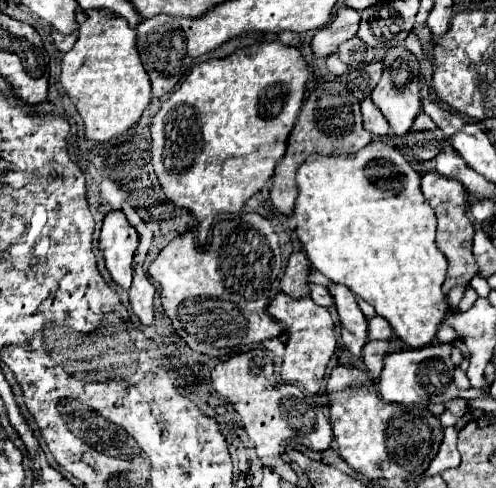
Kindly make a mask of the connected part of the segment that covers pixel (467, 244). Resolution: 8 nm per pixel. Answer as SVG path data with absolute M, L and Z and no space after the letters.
M427 172L423 178L421 178L421 192L425 196L425 200L433 206L433 194L441 194L439 196L439 204L437 204L437 218L441 222L441 236L439 242L437 242L437 248L445 254L447 262L449 262L449 270L447 270L447 278L443 282L443 292L447 294L451 288L455 286L469 286L471 278L477 274L477 264L473 262L473 252L471 252L471 246L473 246L473 234L475 234L475 228L473 224L469 222L469 218L465 216L465 188L459 180L453 180L453 178L445 178L445 176L439 176L437 172Z

